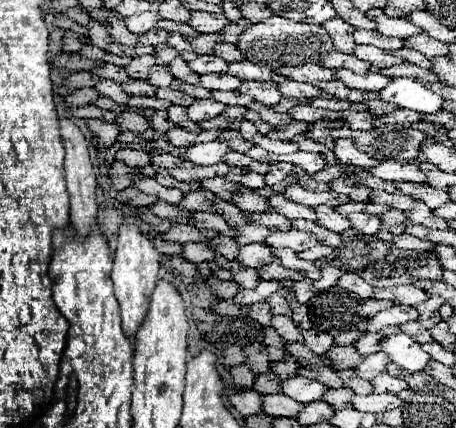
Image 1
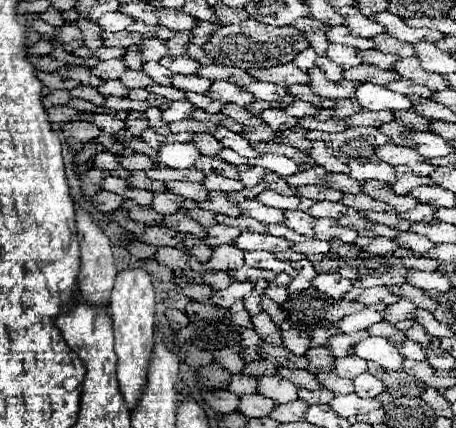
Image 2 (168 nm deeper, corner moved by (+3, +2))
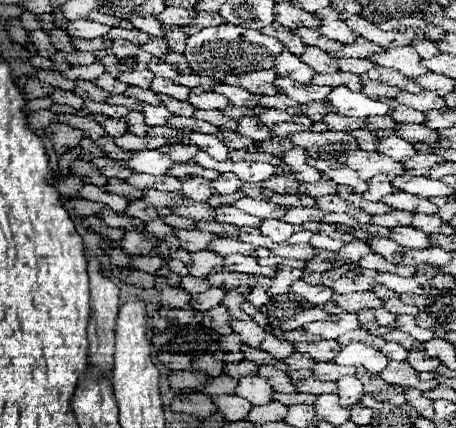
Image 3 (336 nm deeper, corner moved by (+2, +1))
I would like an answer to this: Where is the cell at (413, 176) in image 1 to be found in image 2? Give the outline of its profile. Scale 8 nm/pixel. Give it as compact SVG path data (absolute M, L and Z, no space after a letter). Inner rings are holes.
M353 158L347 160L349 166L349 176L353 176L359 182L365 180L381 180L381 182L393 182L395 180L395 168L391 164L381 164L379 160L369 160L369 158Z

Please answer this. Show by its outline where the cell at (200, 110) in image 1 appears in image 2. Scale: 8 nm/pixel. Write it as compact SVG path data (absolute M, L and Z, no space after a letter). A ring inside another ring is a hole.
M187 100L181 102L171 102L167 106L163 106L163 120L165 122L177 122L177 120L185 120L191 116L191 112L195 110L195 106Z

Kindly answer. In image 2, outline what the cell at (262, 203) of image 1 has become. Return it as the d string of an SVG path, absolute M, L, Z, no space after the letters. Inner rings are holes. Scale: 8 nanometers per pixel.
M211 192L207 196L207 200L203 200L199 204L199 208L211 210L213 214L225 214L225 216L239 216L241 214L241 212L237 212L237 204L227 200L223 192Z

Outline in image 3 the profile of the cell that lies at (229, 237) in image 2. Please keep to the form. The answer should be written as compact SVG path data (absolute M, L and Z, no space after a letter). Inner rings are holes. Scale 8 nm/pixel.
M176 229L176 235L180 237L180 241L182 241L182 247L186 249L186 251L202 251L202 249L208 249L208 245L210 245L210 241L216 237L214 233L204 233L204 231L200 231L200 229L192 229L192 231L188 231L188 229Z

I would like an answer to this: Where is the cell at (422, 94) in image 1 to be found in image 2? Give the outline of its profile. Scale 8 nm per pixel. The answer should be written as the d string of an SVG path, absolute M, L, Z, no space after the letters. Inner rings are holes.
M369 82L357 86L355 100L365 110L409 110L413 106L411 98L391 92L385 86L375 86Z

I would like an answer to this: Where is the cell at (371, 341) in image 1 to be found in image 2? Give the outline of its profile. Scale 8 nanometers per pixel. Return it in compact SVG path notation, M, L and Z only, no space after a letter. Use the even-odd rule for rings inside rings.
M337 334L337 336L331 336L325 346L329 348L329 354L335 356L335 358L343 358L343 356L349 356L349 352L353 350L351 346L355 344L355 338L349 336L349 334Z

